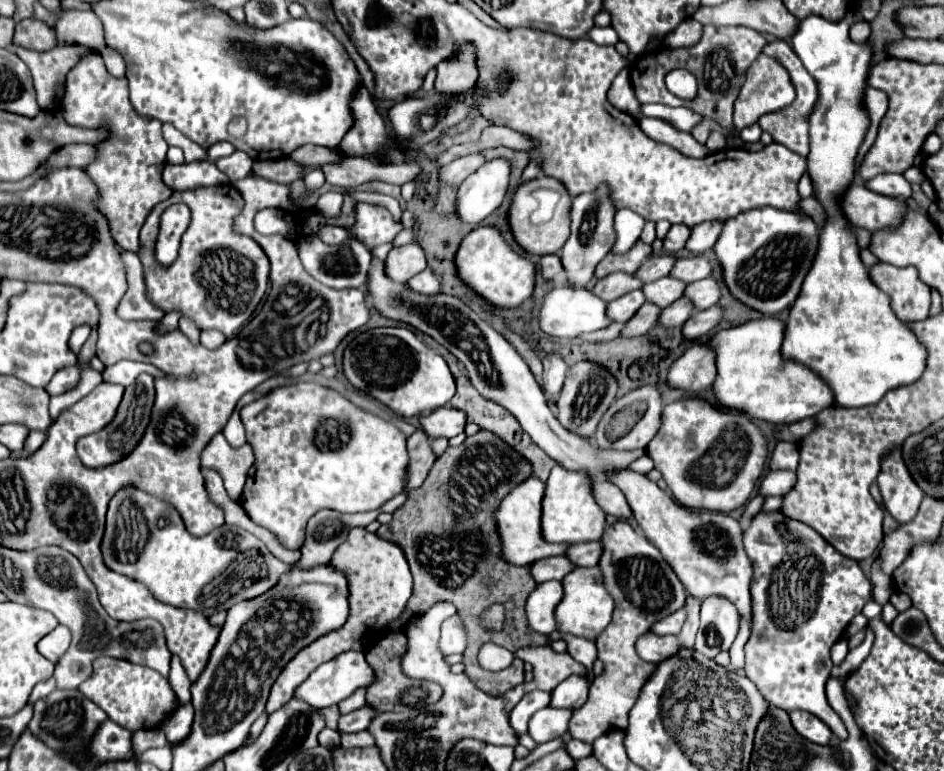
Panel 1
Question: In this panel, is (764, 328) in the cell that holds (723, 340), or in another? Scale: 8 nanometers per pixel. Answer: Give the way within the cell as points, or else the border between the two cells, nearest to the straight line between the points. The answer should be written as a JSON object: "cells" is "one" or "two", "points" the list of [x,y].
{"cells":"one","points":[[746,336]]}

